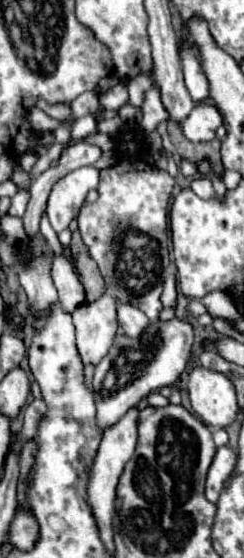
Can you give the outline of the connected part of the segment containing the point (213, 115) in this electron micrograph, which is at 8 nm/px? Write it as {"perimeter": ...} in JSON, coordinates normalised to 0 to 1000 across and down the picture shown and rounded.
{"perimeter":[[[820,185],[746,217],[746,238],[779,253],[869,253],[902,224],[910,224],[902,199],[861,185]]]}

